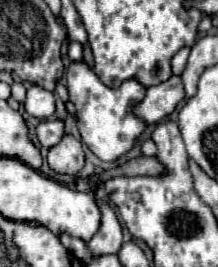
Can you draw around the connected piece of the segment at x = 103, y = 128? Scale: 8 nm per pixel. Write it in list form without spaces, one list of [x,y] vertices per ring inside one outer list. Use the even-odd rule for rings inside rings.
[[[72,62],[66,70],[66,88],[68,88],[70,102],[76,106],[78,130],[80,130],[82,142],[100,160],[112,162],[112,160],[124,156],[134,146],[136,138],[144,132],[146,124],[138,122],[138,118],[134,118],[134,114],[132,114],[134,102],[140,102],[142,94],[146,90],[142,84],[138,84],[134,80],[126,80],[118,90],[110,90],[108,86],[104,86],[98,80],[94,70],[88,68],[84,62]]]

